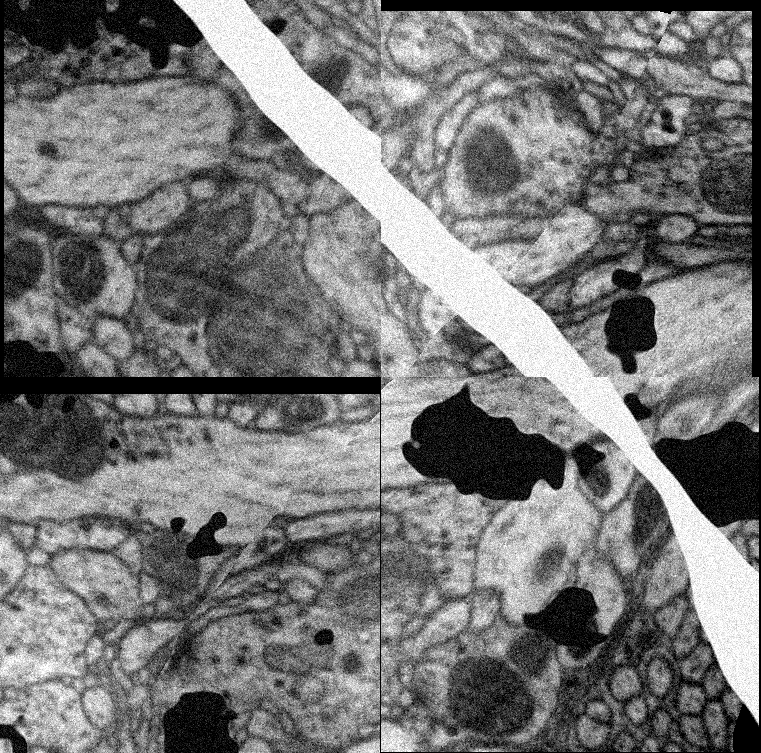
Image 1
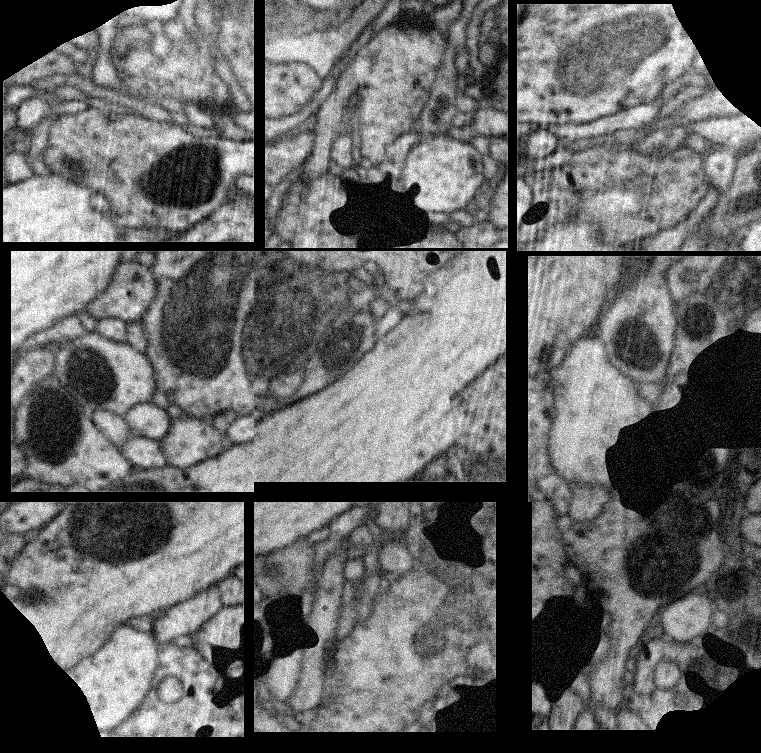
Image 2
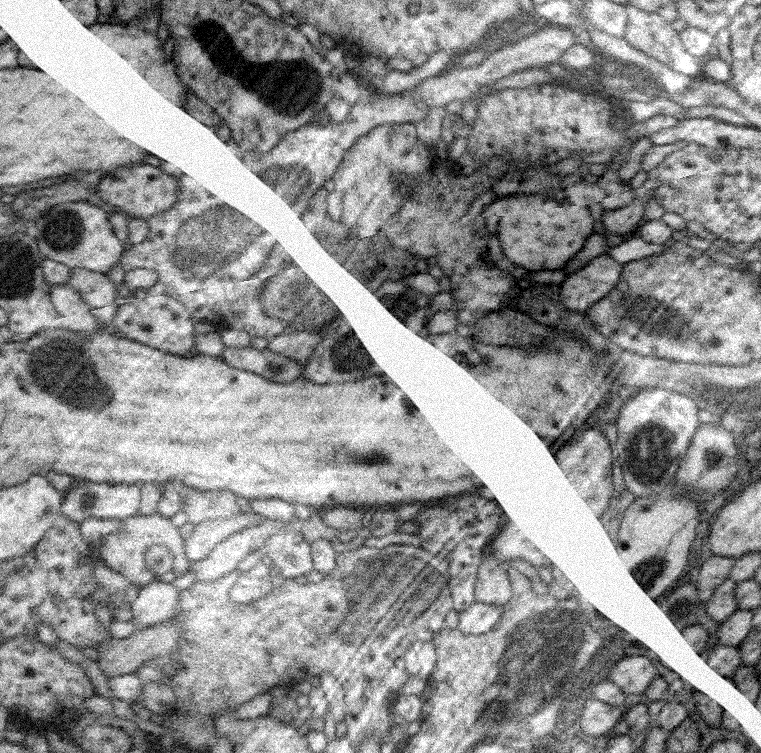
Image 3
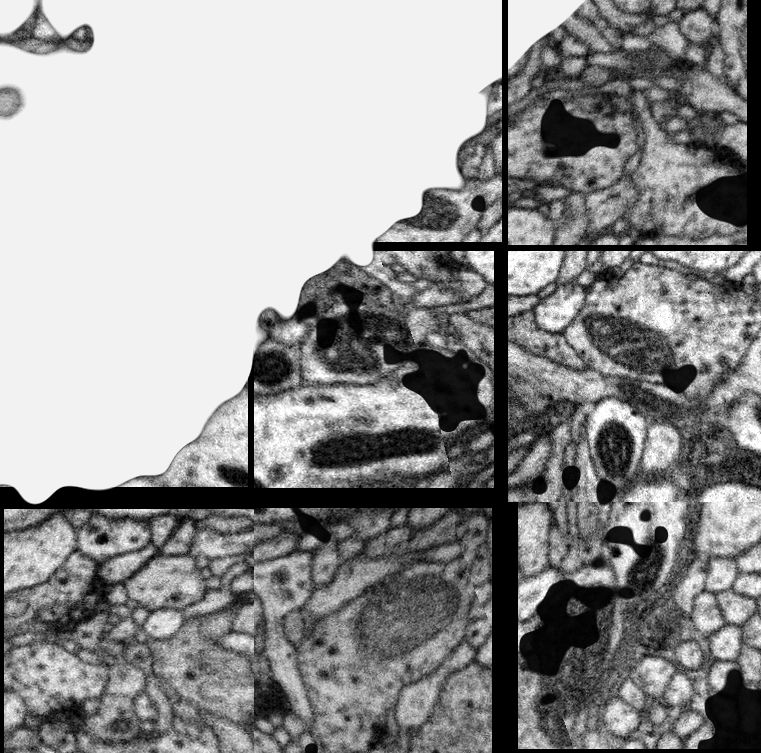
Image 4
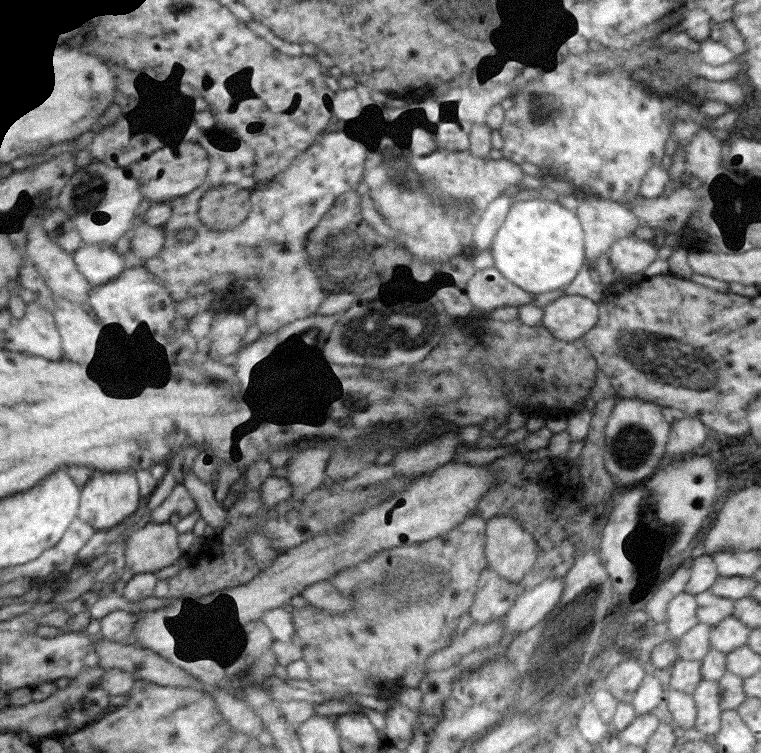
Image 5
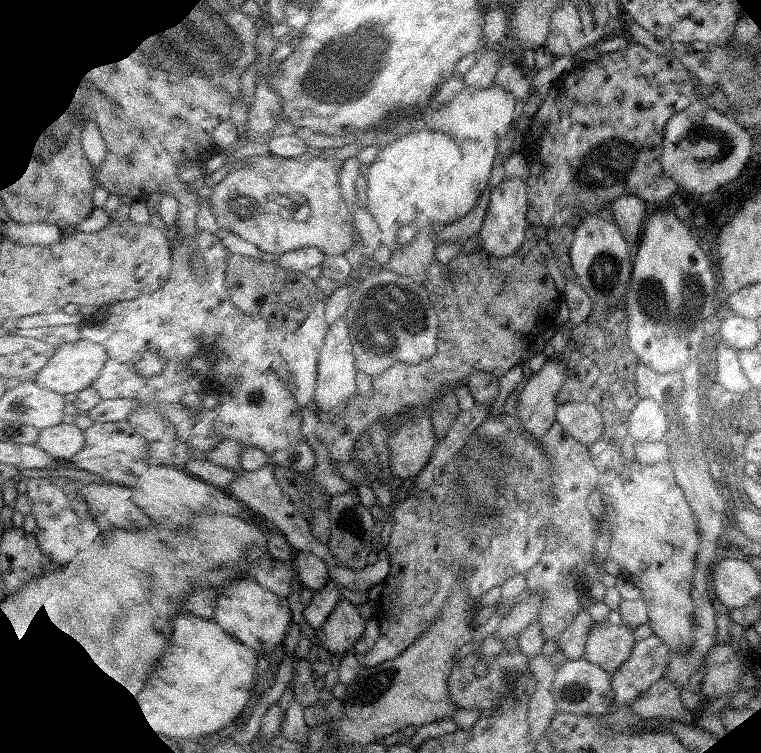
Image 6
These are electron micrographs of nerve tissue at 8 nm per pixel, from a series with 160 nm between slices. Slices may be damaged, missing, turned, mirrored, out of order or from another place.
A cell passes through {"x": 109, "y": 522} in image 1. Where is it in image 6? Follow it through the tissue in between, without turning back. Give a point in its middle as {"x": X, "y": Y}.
{"x": 255, "y": 614}

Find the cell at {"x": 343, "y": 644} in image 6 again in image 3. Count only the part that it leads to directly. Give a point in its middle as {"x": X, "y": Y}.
{"x": 126, "y": 551}

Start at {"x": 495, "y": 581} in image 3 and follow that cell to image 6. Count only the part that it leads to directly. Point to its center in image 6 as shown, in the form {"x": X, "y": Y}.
{"x": 583, "y": 422}

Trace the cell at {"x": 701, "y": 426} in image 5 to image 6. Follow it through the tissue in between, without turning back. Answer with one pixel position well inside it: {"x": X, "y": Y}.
{"x": 630, "y": 213}

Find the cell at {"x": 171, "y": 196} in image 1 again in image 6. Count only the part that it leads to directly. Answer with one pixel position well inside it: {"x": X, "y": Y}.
{"x": 78, "y": 360}

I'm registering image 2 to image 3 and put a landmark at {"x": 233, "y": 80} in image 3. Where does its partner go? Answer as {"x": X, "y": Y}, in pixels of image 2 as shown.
{"x": 119, "y": 196}

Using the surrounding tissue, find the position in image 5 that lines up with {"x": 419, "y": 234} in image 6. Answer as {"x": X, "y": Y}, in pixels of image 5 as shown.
{"x": 480, "y": 275}

